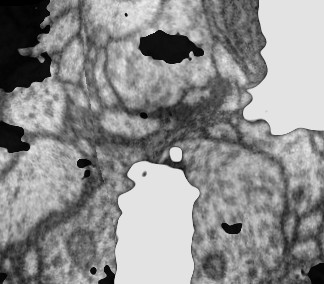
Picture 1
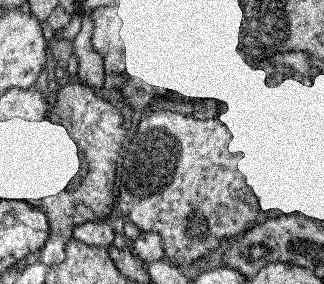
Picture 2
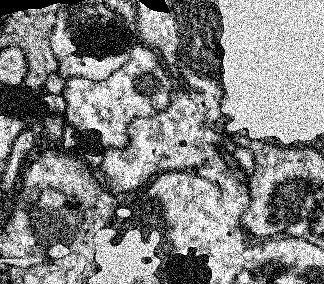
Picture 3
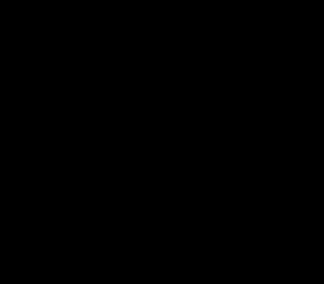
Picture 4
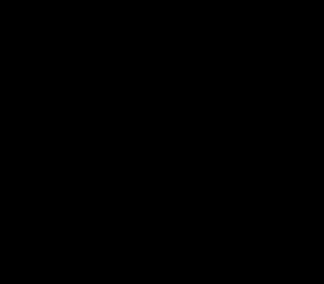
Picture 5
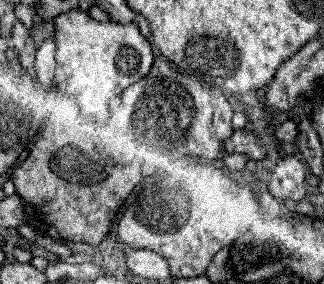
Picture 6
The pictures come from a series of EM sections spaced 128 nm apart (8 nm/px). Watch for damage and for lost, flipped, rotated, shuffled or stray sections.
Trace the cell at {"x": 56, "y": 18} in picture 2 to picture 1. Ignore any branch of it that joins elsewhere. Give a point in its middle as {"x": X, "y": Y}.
{"x": 79, "y": 98}

